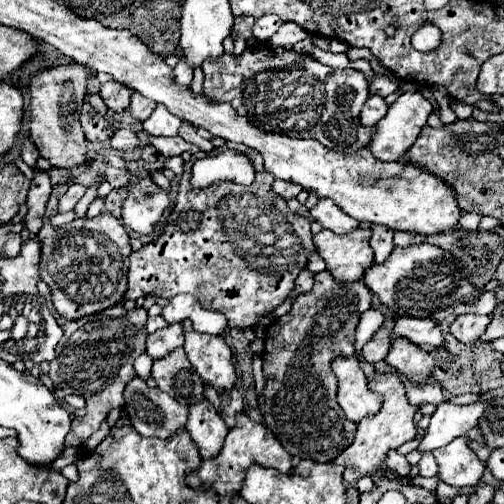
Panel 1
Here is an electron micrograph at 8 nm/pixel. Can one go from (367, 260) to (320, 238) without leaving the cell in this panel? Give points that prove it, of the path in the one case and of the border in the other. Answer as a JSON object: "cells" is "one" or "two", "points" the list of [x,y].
{"cells":"one","points":[[340,255]]}

